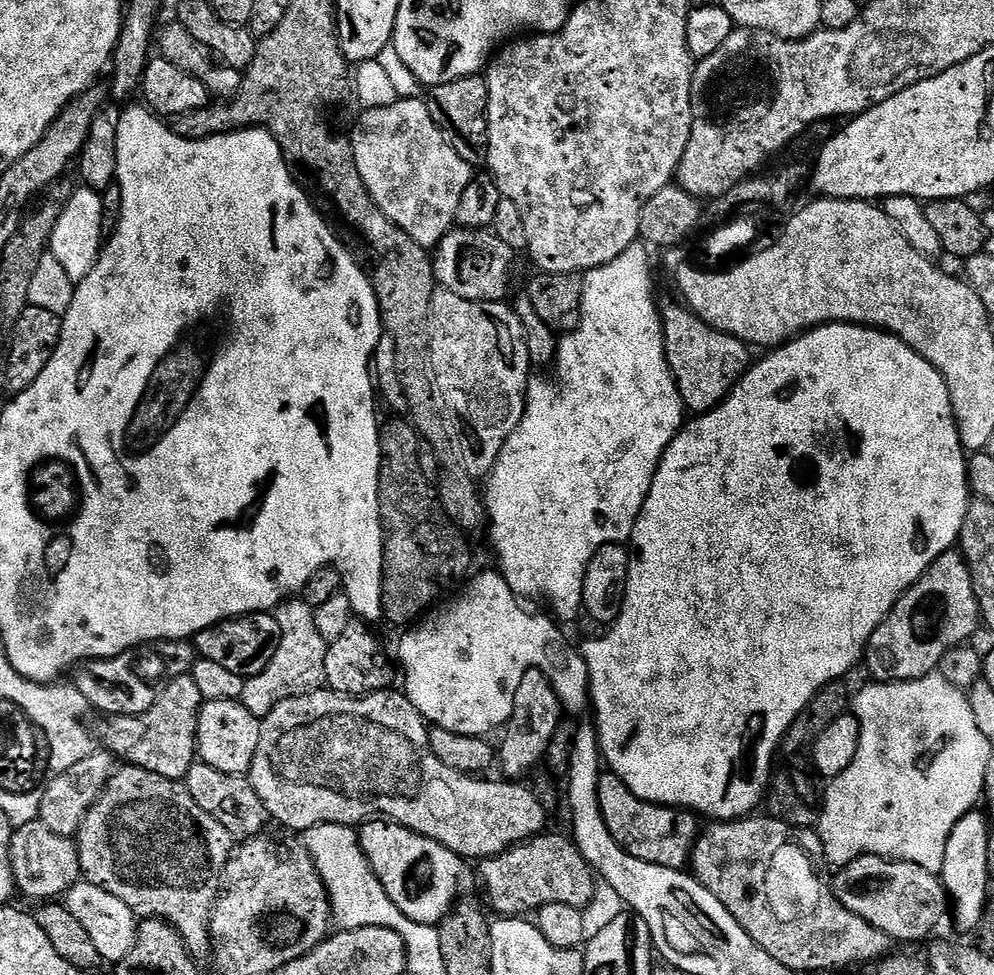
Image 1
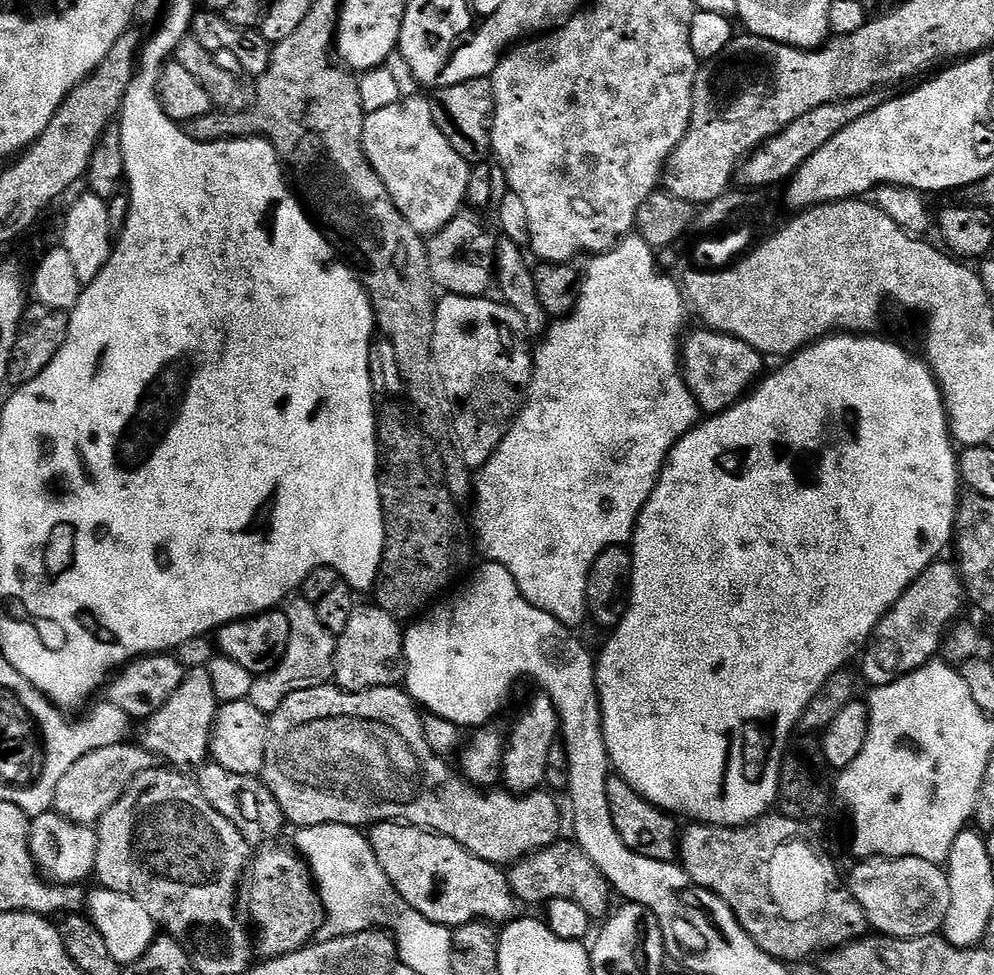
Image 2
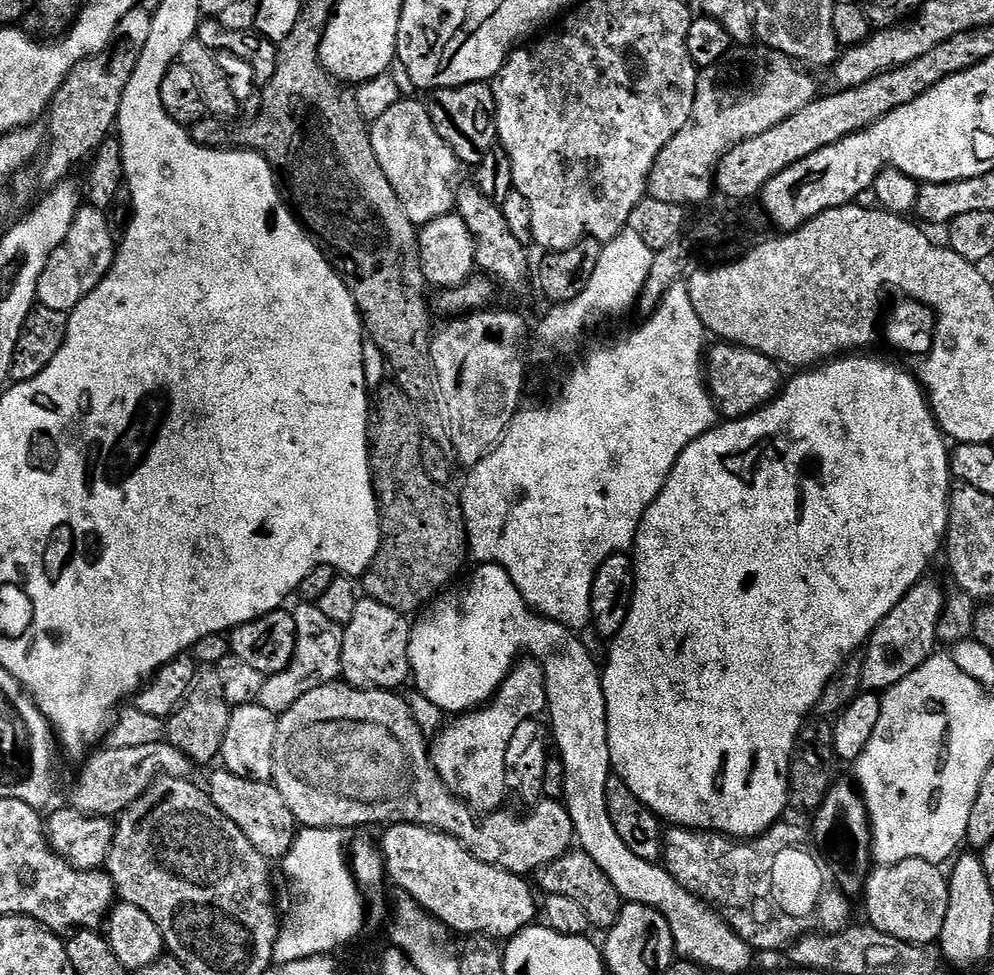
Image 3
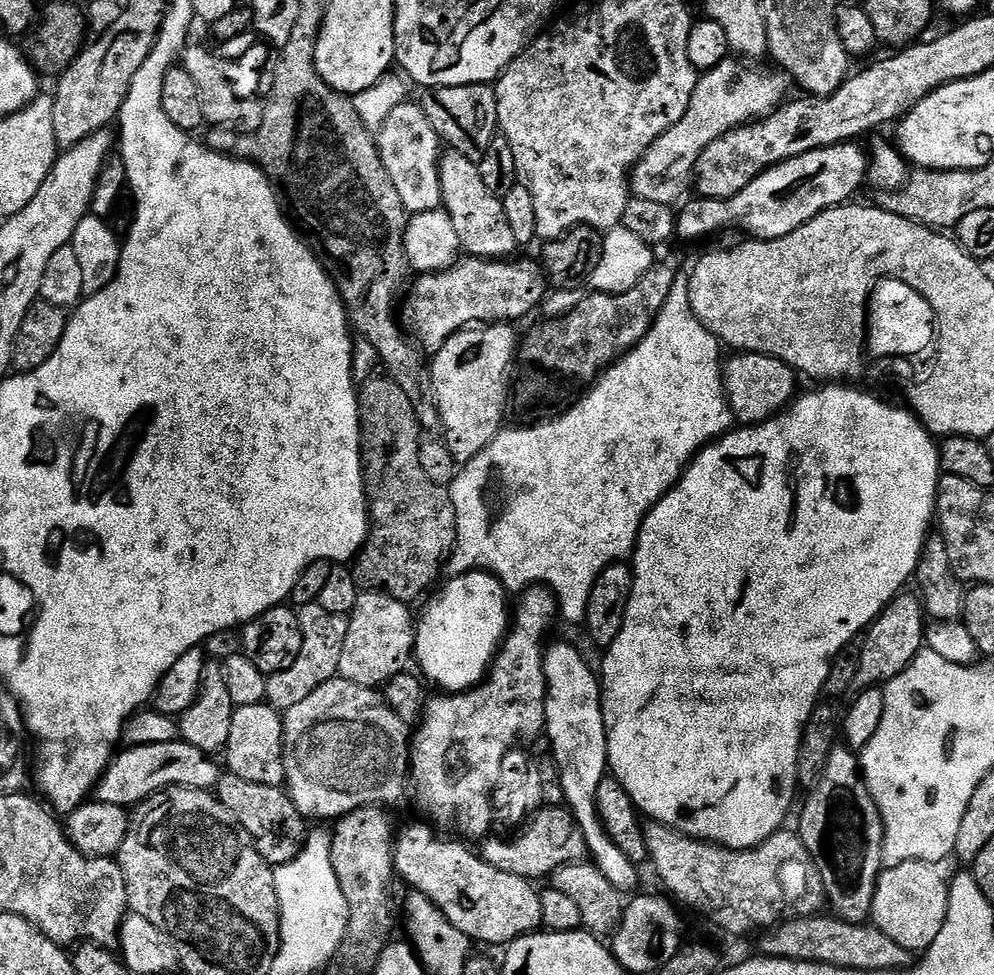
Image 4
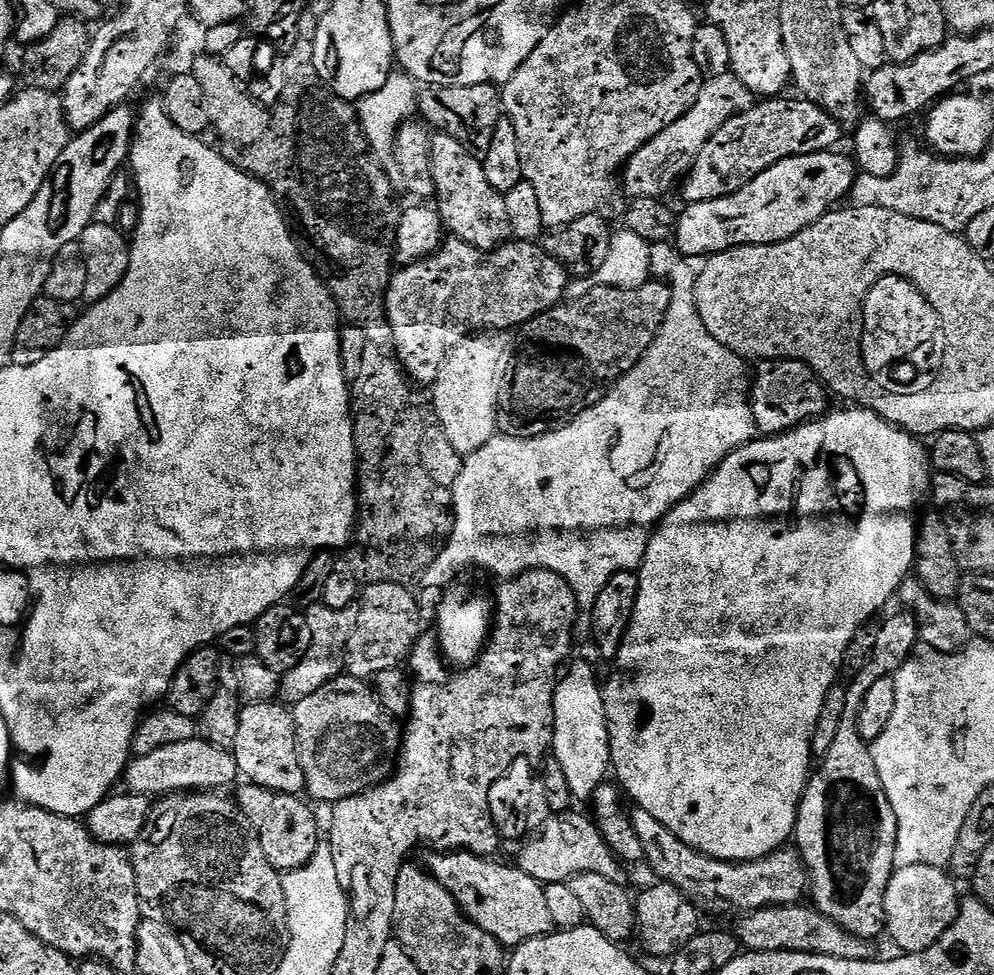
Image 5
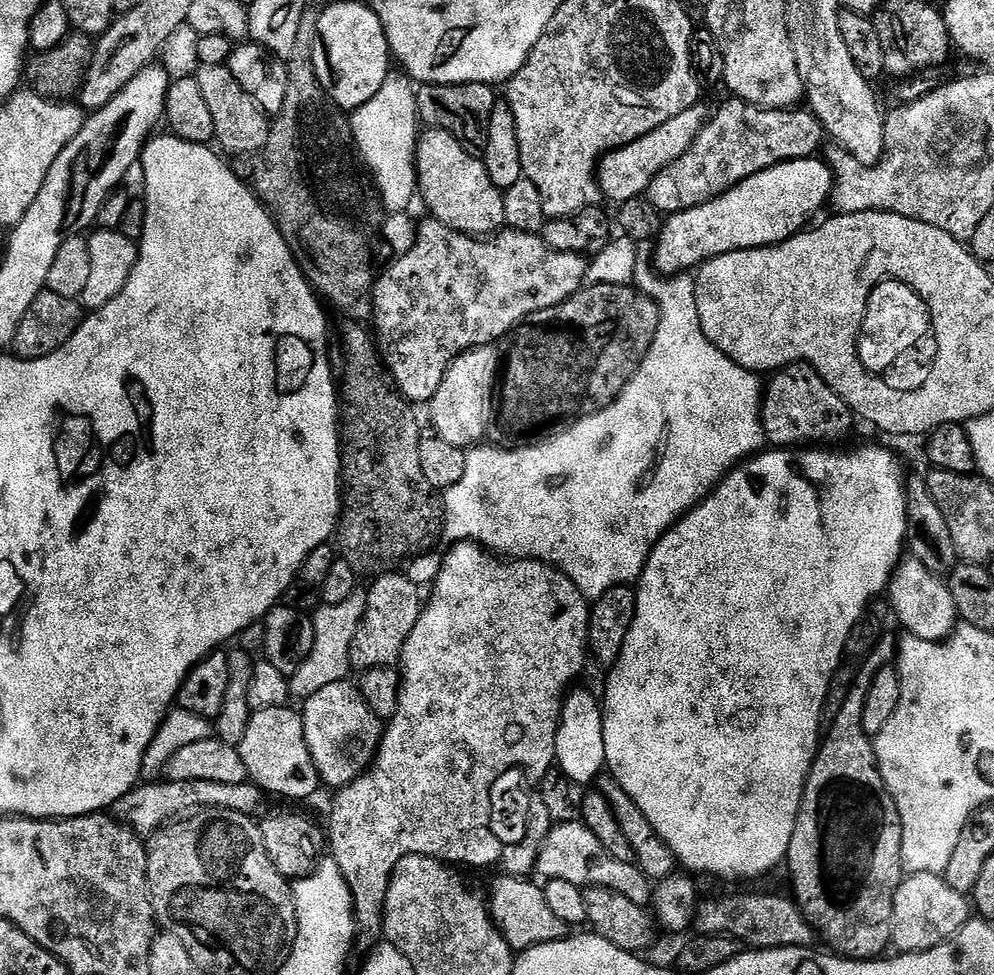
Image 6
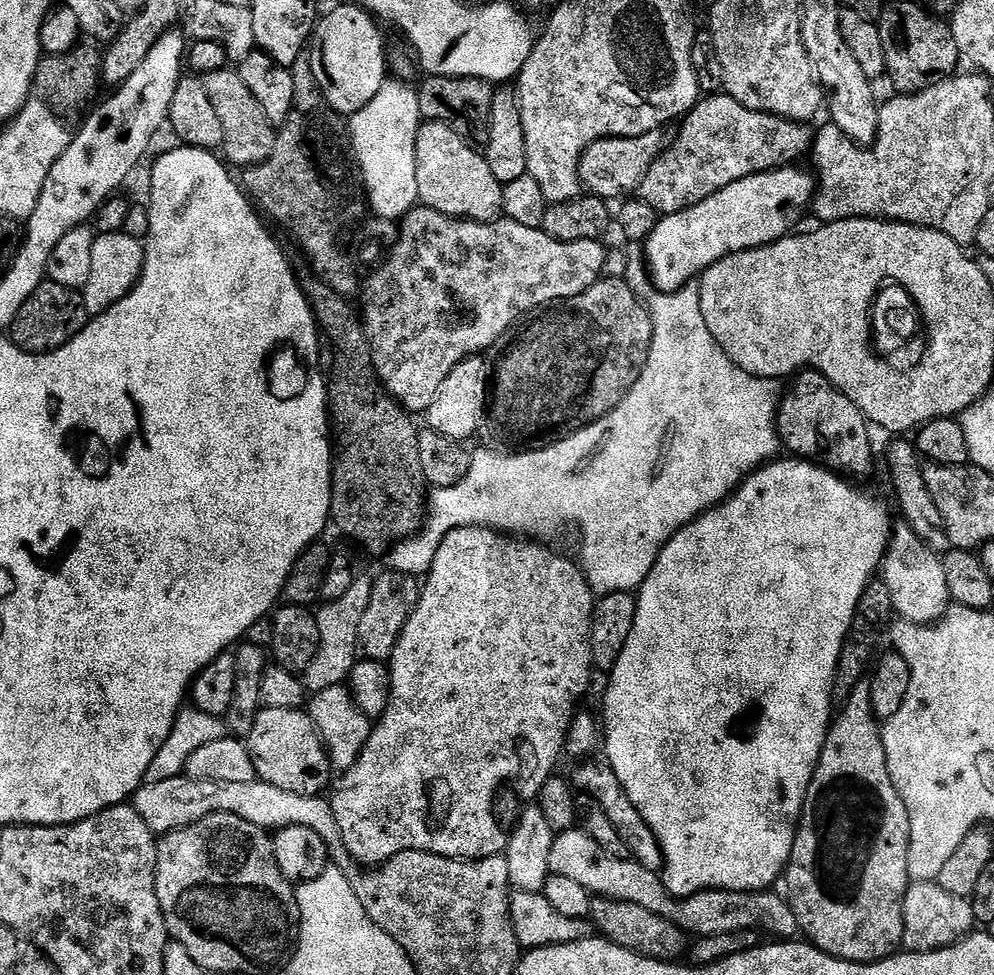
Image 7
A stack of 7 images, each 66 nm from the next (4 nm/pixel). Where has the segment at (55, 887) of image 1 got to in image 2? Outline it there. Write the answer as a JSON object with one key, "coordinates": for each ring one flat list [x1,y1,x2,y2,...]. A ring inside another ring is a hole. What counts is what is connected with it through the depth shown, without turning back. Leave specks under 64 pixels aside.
{"coordinates":[[55,810,31,817,28,826,28,848,32,852,32,861,41,877,53,884,80,886,87,876,96,870,96,829,86,824,72,824]]}

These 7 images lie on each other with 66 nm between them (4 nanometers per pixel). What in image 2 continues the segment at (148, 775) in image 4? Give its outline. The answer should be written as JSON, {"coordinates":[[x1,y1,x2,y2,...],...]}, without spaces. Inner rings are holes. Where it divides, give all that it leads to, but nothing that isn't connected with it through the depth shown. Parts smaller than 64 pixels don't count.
{"coordinates":[[131,743,106,746,102,750,94,750,78,759,74,766,63,775,62,780,54,790,52,807,60,816,64,816,72,824,95,825,122,798,124,789,131,784,132,779,142,774,147,768,153,767,152,753,144,751]]}

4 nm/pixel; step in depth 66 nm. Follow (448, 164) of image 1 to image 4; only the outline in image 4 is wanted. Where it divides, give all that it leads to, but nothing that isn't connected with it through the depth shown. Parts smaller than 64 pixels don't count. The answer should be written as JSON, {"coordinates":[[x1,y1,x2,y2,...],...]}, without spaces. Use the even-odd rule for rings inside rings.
{"coordinates":[[405,102,395,107,376,137,383,165,394,182,394,188,398,190,405,211,416,215,437,211,443,203,440,178,442,141,426,118,423,107,412,103]]}

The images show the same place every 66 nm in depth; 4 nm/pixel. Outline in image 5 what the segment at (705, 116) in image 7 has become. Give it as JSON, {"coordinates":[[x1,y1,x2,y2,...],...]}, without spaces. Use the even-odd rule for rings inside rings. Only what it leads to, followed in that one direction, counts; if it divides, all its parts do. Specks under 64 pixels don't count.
{"coordinates":[[803,98,784,99,761,99,755,106,727,120,710,137,683,177,685,205,726,198,786,158,826,152,837,147,841,125,824,109]]}

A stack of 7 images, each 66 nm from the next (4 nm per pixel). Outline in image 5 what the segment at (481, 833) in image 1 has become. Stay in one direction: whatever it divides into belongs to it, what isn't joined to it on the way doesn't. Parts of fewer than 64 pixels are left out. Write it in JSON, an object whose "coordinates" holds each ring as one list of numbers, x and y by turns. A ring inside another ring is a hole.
{"coordinates":[[341,674,326,682,322,690,314,690,310,698,302,698,291,714,307,795,331,806,374,788,385,779,386,772,380,769,380,763,392,747,392,751,397,747,398,724,377,704,365,681],[549,815,548,821,523,845,525,848,521,850,518,860,520,869,542,885,566,884,578,874,598,874,614,884,623,885,625,869,608,848,595,823,587,815,572,815]]}

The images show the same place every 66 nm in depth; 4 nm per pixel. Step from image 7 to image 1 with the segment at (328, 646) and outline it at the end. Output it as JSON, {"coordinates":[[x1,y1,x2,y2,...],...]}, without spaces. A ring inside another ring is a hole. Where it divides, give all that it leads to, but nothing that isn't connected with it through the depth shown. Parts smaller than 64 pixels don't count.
{"coordinates":[[289,598,275,609,278,626,282,626,282,642,278,646,278,654,262,670,262,674,249,676,244,681,244,689,240,695,240,703,250,710,250,714,265,717,278,706,278,702,286,702,295,696,307,692,315,692,325,683,326,654,328,643,318,634,318,626,314,624,314,609,302,598]]}

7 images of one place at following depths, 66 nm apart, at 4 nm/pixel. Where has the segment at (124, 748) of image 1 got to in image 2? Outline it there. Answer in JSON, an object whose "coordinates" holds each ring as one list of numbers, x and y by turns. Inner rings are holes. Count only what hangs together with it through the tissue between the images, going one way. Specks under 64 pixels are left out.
{"coordinates":[[207,667,189,668,185,671,182,686,174,690,170,702,162,706,150,719,143,721,144,733,138,740,139,747,160,756,165,765,176,770,199,769,209,759,212,746,212,728,216,724,218,701,214,694,214,686,210,683]]}

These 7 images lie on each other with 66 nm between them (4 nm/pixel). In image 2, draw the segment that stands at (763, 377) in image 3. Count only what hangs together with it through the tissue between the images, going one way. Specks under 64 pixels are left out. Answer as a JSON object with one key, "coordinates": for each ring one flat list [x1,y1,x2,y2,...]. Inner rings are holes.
{"coordinates":[[700,326,697,332,690,332,682,340,684,381,696,399,697,409,708,416,716,416,735,406,752,391,765,371,766,360,758,350,754,350,754,346,725,332,713,332,704,326]]}

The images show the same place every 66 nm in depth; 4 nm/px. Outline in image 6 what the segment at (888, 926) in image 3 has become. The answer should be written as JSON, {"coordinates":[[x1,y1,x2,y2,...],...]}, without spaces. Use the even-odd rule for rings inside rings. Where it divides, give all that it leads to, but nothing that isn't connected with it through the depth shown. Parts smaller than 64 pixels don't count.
{"coordinates":[[921,872,905,875,892,899,891,947,900,954,937,948,949,940,969,918,969,897,958,890,950,890,943,875]]}

